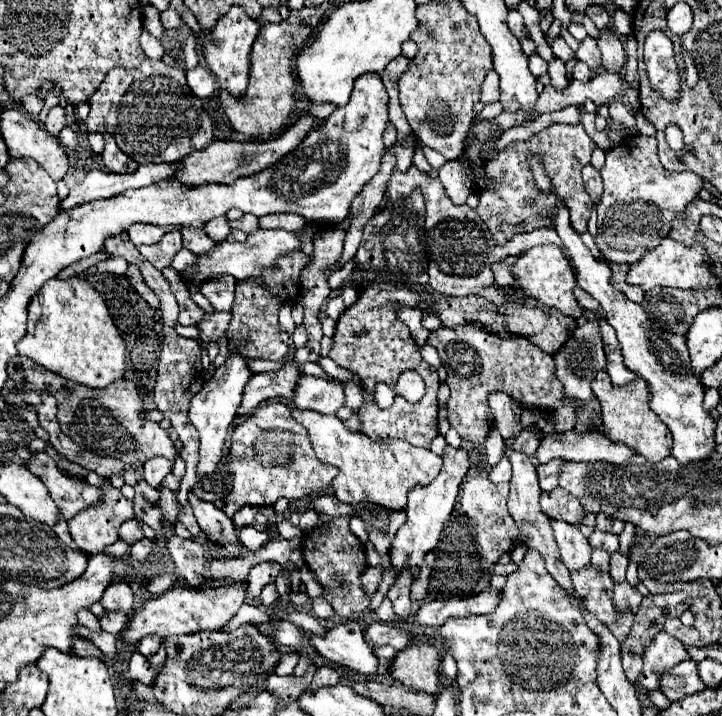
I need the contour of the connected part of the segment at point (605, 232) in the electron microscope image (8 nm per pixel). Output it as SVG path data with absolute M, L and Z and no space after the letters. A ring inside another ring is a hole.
M644 136L644 148L642 146L626 146L620 144L616 148L606 150L606 164L600 170L602 182L604 182L604 194L598 204L598 236L596 236L596 246L600 252L606 256L606 260L614 264L632 264L640 254L644 254L650 248L656 248L660 240L668 236L668 228L680 212L684 212L686 204L698 198L698 190L702 188L702 178L696 176L694 172L670 172L662 168L658 154L656 154L656 138L654 136Z

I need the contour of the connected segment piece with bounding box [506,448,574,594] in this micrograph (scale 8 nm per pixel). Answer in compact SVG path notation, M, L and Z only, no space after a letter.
M512 448L506 450L510 462L512 462L512 480L510 480L510 494L508 494L508 512L512 514L518 530L520 530L520 538L528 548L534 548L536 552L540 552L540 556L546 562L546 570L548 574L558 582L558 586L562 590L566 590L568 594L574 594L572 588L572 578L568 568L564 568L564 564L560 564L560 556L556 552L556 542L552 536L552 526L548 516L544 516L544 512L540 512L540 486L538 486L538 476L536 476L536 466L532 464L532 458L528 456L520 456L520 452L512 452Z

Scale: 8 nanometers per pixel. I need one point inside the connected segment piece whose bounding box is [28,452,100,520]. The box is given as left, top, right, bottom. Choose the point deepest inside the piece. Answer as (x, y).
(71, 494)

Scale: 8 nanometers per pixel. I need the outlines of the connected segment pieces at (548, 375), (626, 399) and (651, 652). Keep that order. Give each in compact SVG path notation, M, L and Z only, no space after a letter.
M468 324L458 328L442 326L430 332L428 344L432 344L438 350L442 366L448 370L448 422L460 434L460 438L472 444L484 444L494 424L494 418L488 408L488 394L498 390L508 394L522 408L536 408L540 412L546 412L546 416L554 424L554 432L566 432L576 426L576 412L585 406L585 403L579 400L564 400L564 386L556 378L554 358L542 352L530 340L516 336L504 340L480 330L478 326Z
M600 370L592 382L592 392L596 394L596 398L600 400L600 406L602 406L604 436L608 436L612 440L620 440L620 442L628 444L628 448L636 448L636 452L640 452L640 456L644 456L648 462L658 462L664 456L670 456L672 438L670 438L668 426L656 414L650 412L648 388L644 388L644 380L634 378L626 386L614 386L610 382L610 376L604 370Z
M658 632L654 640L644 648L644 668L638 676L640 686L646 690L658 690L660 676L682 660L690 658L684 644L666 632Z

